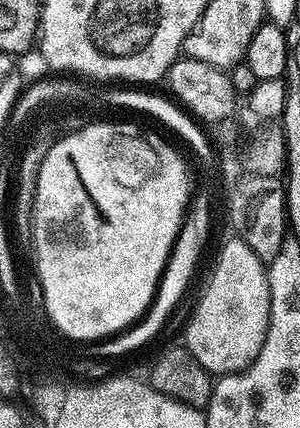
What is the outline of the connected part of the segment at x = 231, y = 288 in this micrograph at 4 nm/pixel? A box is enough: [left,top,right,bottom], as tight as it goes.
[185,237,269,376]

